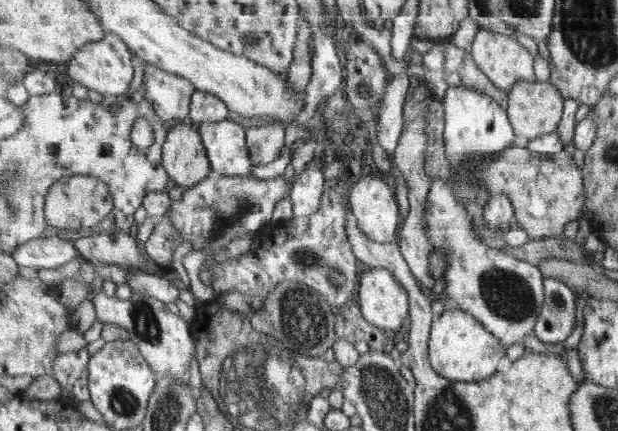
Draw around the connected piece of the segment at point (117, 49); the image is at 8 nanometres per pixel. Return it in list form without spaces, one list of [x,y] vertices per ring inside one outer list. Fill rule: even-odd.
[[[109,33],[102,41],[88,43],[76,52],[67,62],[67,70],[73,81],[110,98],[123,97],[134,80],[134,64],[129,46],[118,36]]]

